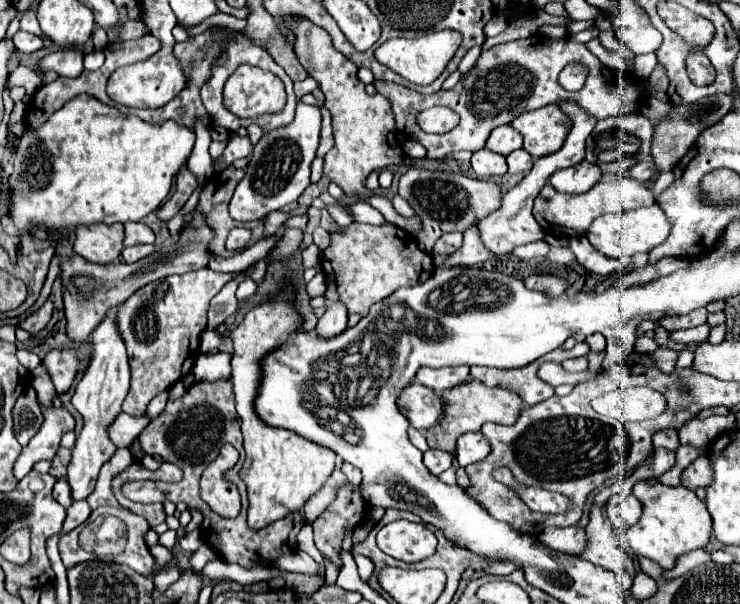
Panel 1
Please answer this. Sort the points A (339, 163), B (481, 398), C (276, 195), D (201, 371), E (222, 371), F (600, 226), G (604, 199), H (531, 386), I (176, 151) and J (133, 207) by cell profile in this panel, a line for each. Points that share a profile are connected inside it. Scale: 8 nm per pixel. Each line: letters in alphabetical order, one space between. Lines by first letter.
A
B
C
D E
F
G
H
I J

